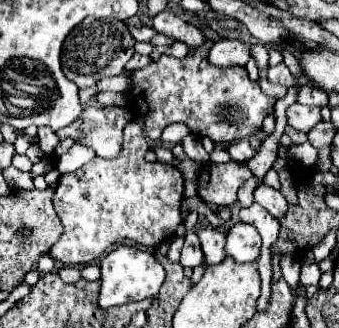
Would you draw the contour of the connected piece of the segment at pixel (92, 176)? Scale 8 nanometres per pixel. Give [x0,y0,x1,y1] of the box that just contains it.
[50,123,184,265]

